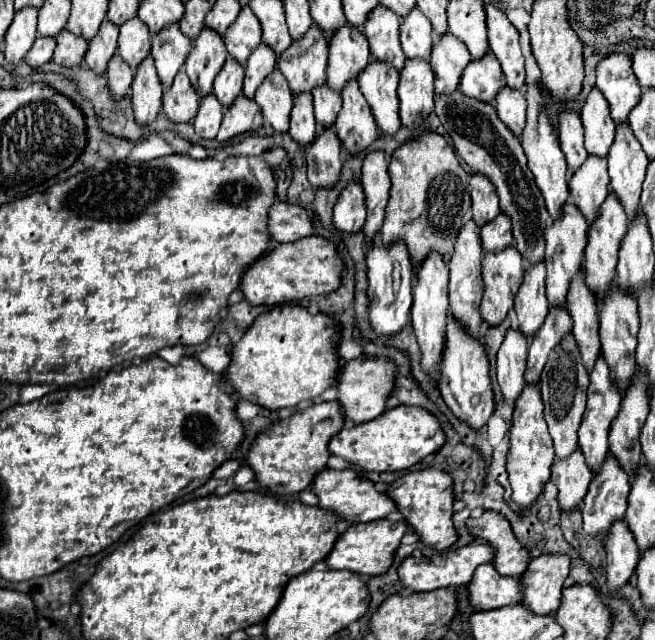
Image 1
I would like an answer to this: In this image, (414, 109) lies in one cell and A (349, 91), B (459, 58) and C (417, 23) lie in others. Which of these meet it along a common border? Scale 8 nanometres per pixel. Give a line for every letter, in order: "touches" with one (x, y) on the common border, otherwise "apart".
A: apart
B: touches (434, 76)
C: touches (418, 58)

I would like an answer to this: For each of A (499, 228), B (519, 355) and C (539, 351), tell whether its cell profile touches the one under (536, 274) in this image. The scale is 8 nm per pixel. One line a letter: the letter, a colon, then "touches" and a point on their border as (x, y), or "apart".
A: apart
B: touches (523, 332)
C: touches (542, 323)

